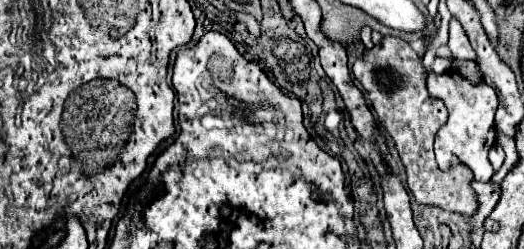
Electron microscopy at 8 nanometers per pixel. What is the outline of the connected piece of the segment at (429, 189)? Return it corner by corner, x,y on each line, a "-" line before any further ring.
384,37
380,47
374,47
364,57
356,59
352,71
368,91
370,105
376,111
380,125
386,129
394,141
394,147
398,149
400,161
406,169
406,185
414,199
420,205
434,205
470,217
476,211
476,195
470,189
470,169
454,163
450,171
440,171
434,163
432,141
438,127
446,123
448,111
442,101
430,99
426,91
426,73
416,51
398,37

